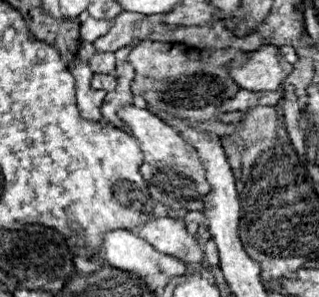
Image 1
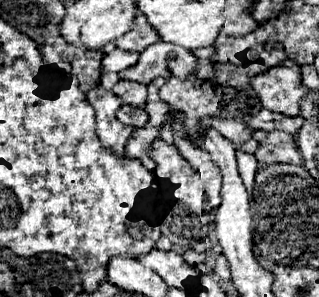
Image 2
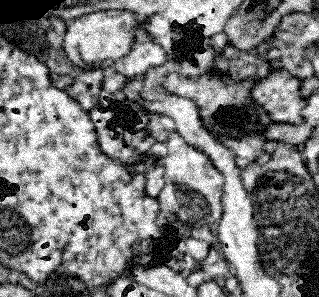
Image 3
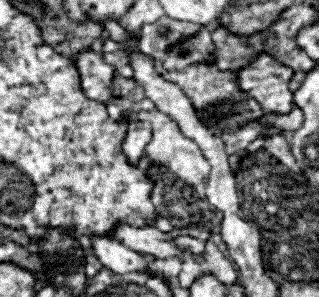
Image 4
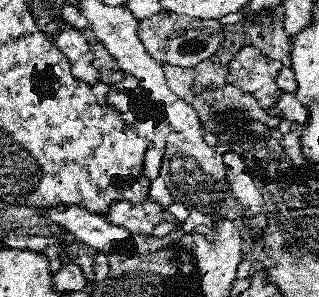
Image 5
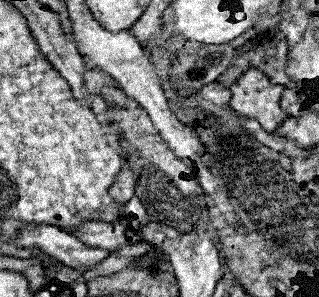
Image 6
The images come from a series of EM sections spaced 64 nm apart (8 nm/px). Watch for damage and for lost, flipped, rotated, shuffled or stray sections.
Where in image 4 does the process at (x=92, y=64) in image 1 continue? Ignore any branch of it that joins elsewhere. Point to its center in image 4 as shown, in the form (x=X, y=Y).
(x=118, y=59)

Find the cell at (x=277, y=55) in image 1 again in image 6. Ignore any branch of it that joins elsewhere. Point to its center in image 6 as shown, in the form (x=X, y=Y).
(x=255, y=98)

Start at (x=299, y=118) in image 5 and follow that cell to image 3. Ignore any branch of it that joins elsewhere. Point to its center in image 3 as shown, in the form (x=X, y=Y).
(x=295, y=135)

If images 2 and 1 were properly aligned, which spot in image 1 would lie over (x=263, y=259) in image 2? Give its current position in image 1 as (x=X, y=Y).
(x=251, y=247)

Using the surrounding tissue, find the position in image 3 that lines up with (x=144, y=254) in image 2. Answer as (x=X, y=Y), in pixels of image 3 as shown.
(x=153, y=277)

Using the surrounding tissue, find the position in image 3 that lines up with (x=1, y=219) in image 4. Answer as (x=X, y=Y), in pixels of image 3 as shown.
(x=1, y=256)

